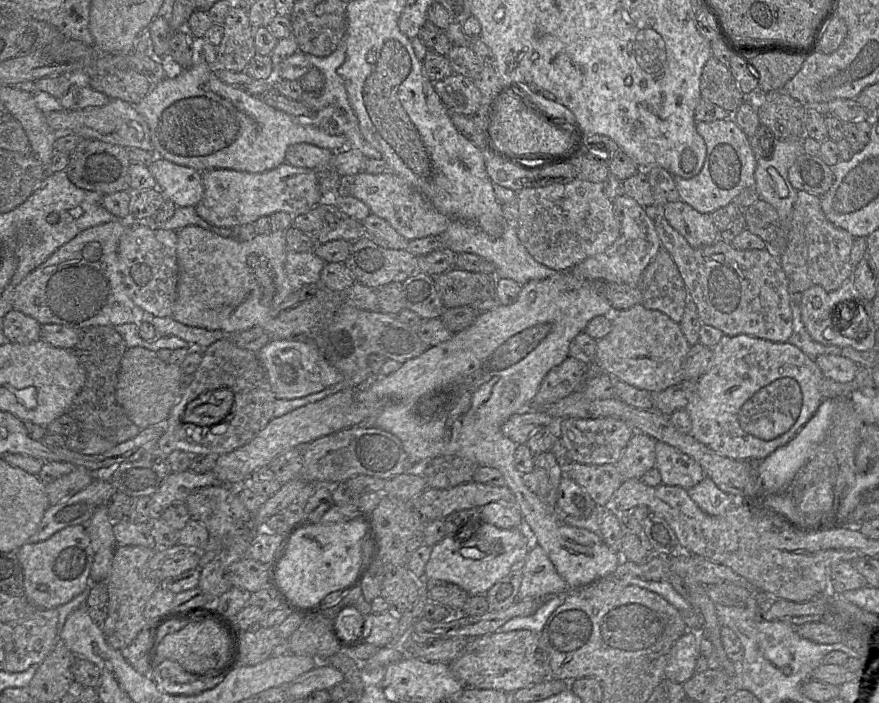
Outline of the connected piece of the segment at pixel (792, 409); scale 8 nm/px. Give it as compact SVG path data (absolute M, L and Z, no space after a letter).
M740 334L736 336L724 335L720 342L713 347L713 356L705 374L697 380L696 391L686 406L692 421L691 435L700 443L716 453L734 460L760 462L774 453L777 449L787 445L797 433L813 418L824 398L820 392L820 385L824 375L816 362L806 356L796 346L786 343L773 343L771 341Z

